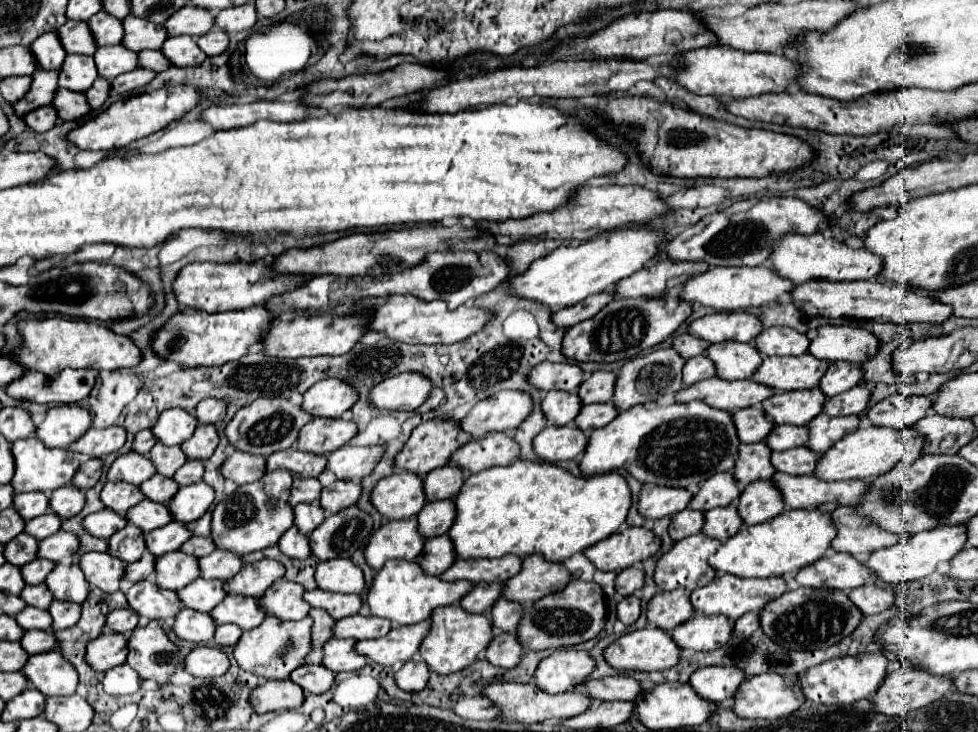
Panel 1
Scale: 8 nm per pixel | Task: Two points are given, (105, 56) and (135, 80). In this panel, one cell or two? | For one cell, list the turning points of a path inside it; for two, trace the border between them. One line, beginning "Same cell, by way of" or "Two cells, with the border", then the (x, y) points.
Two cells, with the border (110, 82), (118, 75), (129, 73), (139, 66)

